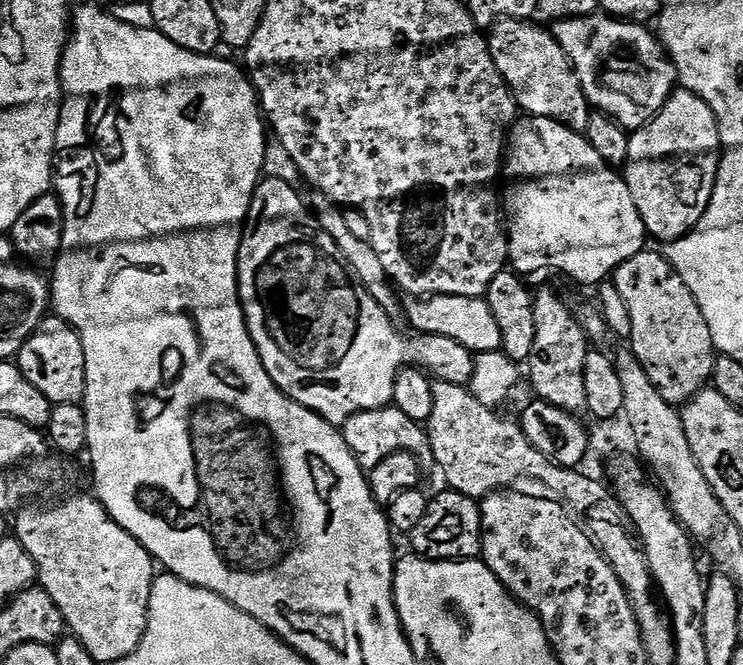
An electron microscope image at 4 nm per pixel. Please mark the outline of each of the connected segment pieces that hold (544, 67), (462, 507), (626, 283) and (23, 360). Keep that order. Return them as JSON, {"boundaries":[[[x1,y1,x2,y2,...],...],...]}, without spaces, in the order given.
{"boundaries":[[[500,20,487,33,488,49,502,74,504,85,516,99,521,113,538,118,550,118,574,131,588,131,590,105,582,94,576,71,566,58,562,46,547,27,539,28,527,20]],[[443,490,431,497,426,518,410,533,411,551,426,560,474,560,481,555,484,527,480,521,480,504,471,496]],[[645,250,634,258,622,262,622,266,614,273,614,283,618,294,622,294,622,302,626,302,626,310,630,310,630,350,642,362,642,370,646,370,646,378,654,382,658,394,666,398,673,406,683,406,696,395,712,379,712,370,716,365,717,351,712,346,710,326,706,326,706,318,702,318,702,310,698,302,694,302,694,294,682,282,682,278,672,268,670,261,659,251]],[[55,314,45,315,36,332,22,345,18,363,26,382,44,394,53,406,80,404,86,390,86,354,82,350,82,338,65,320]]]}

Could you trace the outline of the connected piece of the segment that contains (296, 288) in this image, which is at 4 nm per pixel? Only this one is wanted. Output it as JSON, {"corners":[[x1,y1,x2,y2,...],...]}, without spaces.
{"corners":[[261,179,256,192,252,196,252,205,248,211,248,217,244,220,244,227,240,234,240,253,236,259,236,282,240,290,240,305,244,307,244,320,248,323,248,333,254,342,254,346,260,355,262,366,266,374,274,382,274,386,283,396,288,396,294,402,298,402,302,407,309,408,314,414,318,414,327,424,342,426,348,419,359,412,373,412,379,408,387,408,392,404,394,394,394,382,402,369,415,366,428,373,429,377,448,382,450,384,471,385,474,374,474,356,468,351,466,346,454,342,452,338,442,338,441,336,424,336,416,338,420,340,406,340,396,333,397,325,370,298,370,294,356,281,356,277,348,271,347,264,339,257,338,246,330,237,326,236,320,225,316,223,309,205,304,204,304,200,287,184,284,180]]}

